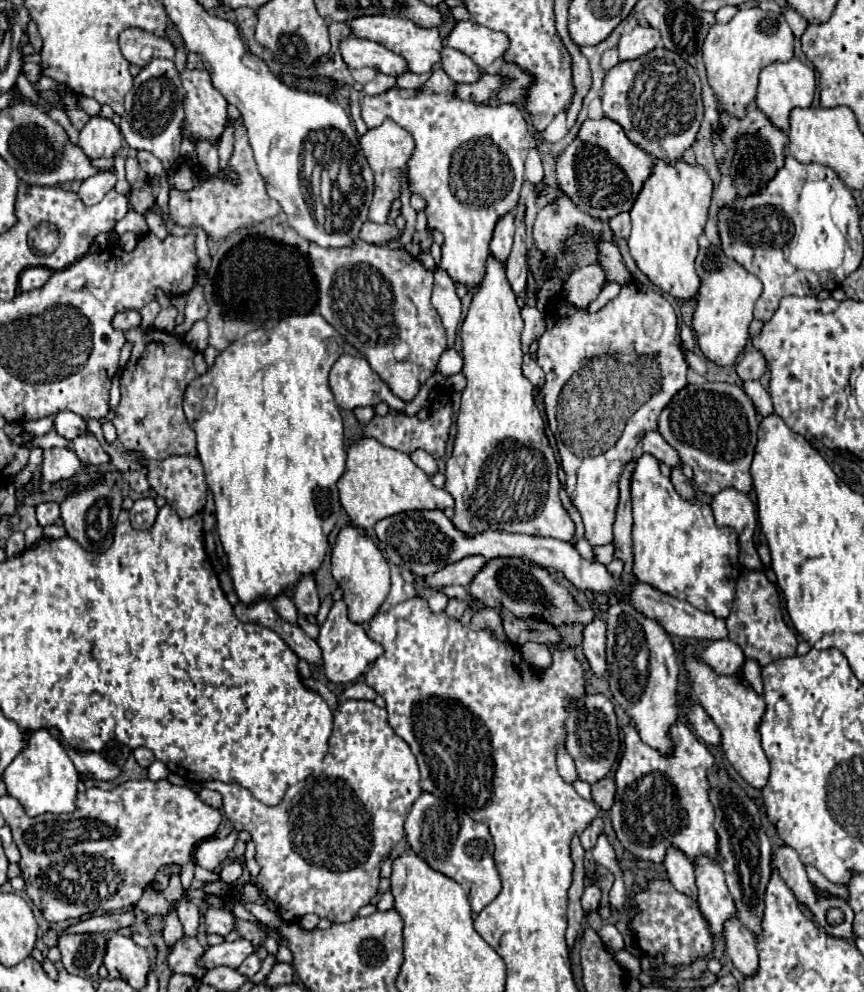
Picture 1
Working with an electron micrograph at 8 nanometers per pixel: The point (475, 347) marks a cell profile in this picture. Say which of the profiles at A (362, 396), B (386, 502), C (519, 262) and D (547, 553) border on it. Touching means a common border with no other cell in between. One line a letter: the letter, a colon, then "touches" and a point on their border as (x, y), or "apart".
A: apart
B: touches (451, 496)
C: touches (509, 281)
D: touches (508, 531)

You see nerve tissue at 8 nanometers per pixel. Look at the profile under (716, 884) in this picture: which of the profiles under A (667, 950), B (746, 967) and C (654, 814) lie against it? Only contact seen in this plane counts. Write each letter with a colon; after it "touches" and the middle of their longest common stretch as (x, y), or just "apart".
A: touches (704, 919)
B: touches (726, 922)
C: touches (706, 856)

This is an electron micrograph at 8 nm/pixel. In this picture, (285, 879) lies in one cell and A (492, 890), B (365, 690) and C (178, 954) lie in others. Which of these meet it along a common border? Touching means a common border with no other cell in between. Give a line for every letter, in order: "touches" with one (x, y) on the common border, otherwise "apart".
A: touches (407, 815)
B: touches (358, 699)
C: apart

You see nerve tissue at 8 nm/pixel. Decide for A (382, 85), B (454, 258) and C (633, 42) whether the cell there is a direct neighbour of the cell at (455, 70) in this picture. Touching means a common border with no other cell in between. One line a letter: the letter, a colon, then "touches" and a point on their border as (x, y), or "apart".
A: apart
B: touches (446, 74)
C: apart

